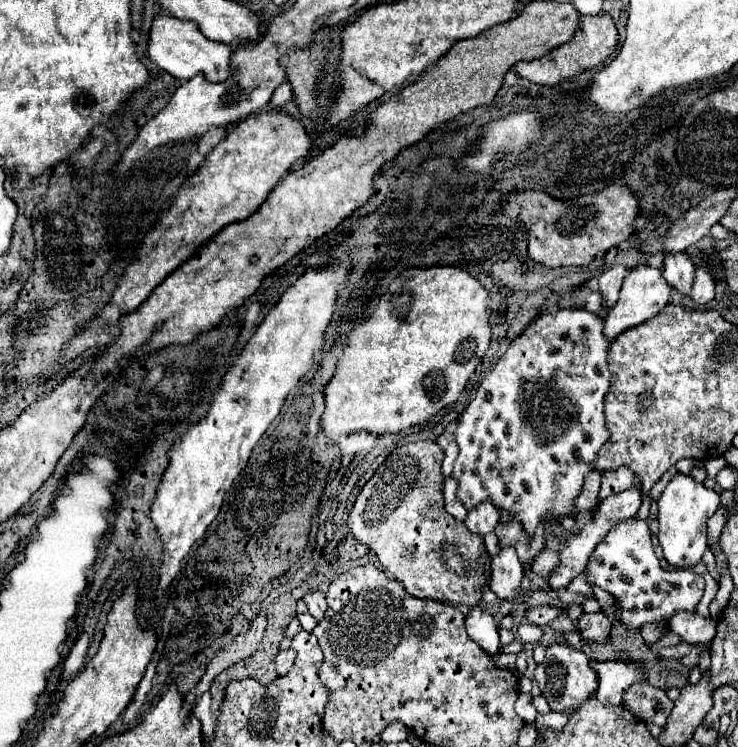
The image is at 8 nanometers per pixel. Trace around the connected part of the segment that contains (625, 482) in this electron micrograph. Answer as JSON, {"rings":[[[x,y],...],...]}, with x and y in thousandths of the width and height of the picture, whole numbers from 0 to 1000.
{"rings":[[[837,627],[837,629],[824,629],[816,640],[816,653],[810,667],[818,669],[821,664],[846,659],[848,653],[856,653],[862,648],[862,637],[859,632],[854,632],[851,627]]]}

